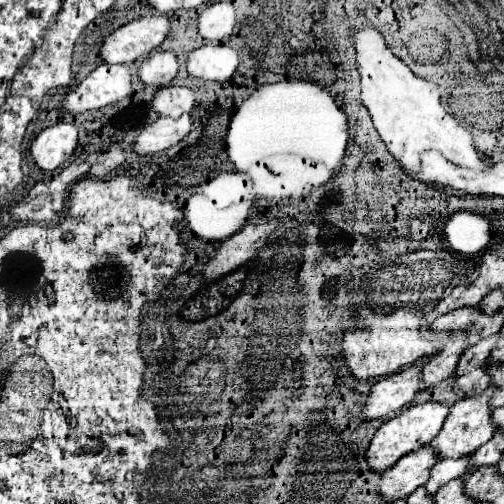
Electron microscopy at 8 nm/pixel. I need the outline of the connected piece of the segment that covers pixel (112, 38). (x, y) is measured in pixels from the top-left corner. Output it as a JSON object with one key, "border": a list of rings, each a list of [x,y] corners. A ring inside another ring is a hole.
{"border":[[[148,16],[120,26],[104,38],[100,56],[106,64],[130,64],[160,46],[168,34],[166,16]]]}

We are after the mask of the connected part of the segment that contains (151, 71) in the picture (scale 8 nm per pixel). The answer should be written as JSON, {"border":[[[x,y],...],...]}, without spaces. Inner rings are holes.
{"border":[[[152,52],[142,66],[138,68],[138,78],[144,84],[152,84],[156,88],[168,86],[178,74],[180,62],[172,52]]]}

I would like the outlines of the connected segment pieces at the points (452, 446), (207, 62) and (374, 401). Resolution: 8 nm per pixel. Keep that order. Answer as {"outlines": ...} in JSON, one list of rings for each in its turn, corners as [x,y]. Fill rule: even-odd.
{"outlines":[[[[490,386],[478,396],[458,400],[450,408],[450,416],[446,416],[446,424],[442,426],[442,432],[438,432],[438,436],[428,444],[428,448],[432,448],[438,454],[440,460],[446,460],[446,458],[454,458],[456,460],[456,458],[468,456],[470,452],[480,448],[484,442],[488,442],[496,434],[496,428],[492,424],[492,408],[488,404],[492,394],[494,394],[494,388]]],[[[206,44],[202,48],[196,48],[186,58],[186,70],[190,76],[216,82],[230,80],[238,64],[240,58],[236,50],[216,44]]],[[[410,366],[394,376],[378,380],[368,394],[360,420],[386,418],[388,414],[410,404],[410,400],[416,396],[416,392],[420,392],[420,388],[420,366]]]]}

